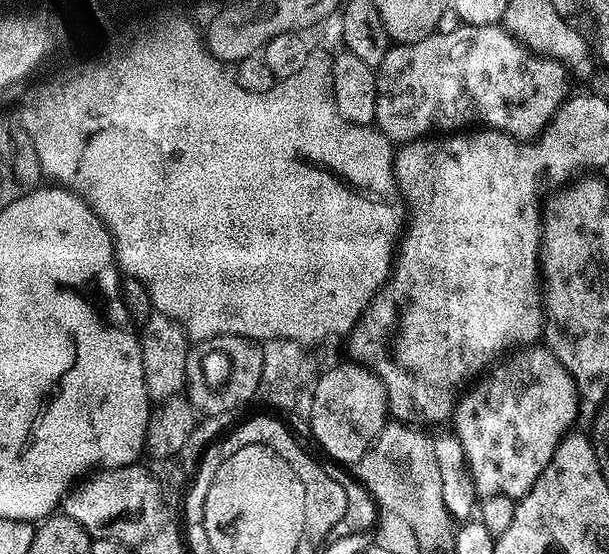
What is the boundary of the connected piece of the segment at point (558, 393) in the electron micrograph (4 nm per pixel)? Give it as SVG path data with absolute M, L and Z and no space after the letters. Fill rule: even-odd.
M537 344L527 348L521 348L509 353L503 360L497 361L475 385L465 389L460 401L456 405L456 413L454 415L454 423L456 422L454 432L461 444L463 444L464 451L467 454L468 470L471 471L472 478L476 481L477 495L505 494L506 496L519 500L524 497L526 492L530 492L530 488L534 488L538 476L542 476L546 464L550 464L550 456L554 456L560 439L573 429L572 421L575 420L576 413L579 412L580 406L582 407L582 399L576 392L576 385L570 376L570 372L566 372L566 368L562 368L562 364L554 357L547 345Z

